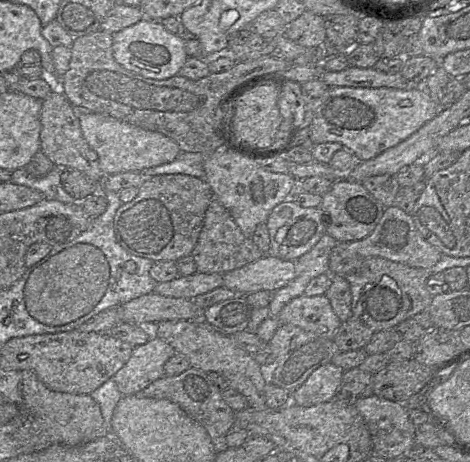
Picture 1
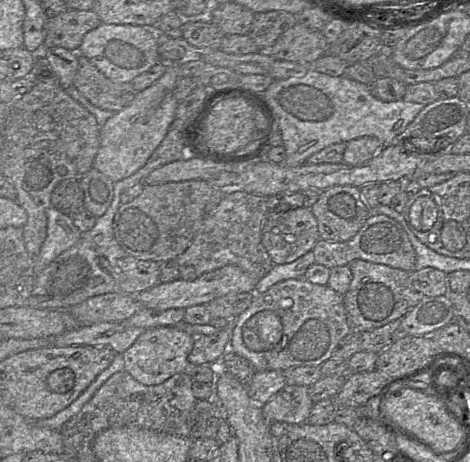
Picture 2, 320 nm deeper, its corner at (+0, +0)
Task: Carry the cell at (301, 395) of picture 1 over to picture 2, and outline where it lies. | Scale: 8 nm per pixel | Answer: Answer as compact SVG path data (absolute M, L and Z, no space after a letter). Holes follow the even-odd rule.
M286 386L261 406L264 418L269 422L285 422L298 425L307 422L314 403L307 386Z

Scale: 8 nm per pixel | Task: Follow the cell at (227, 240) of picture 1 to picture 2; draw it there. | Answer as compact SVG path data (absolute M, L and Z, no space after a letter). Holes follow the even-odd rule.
M242 189L227 191L204 217L191 245L177 259L180 277L192 281L226 265L236 265L254 280L262 279L274 266L261 241L267 199Z

